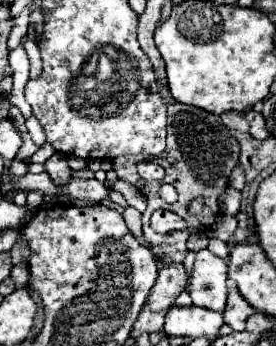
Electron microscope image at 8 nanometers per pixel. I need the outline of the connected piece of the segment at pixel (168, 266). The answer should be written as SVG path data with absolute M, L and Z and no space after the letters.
M162 263L162 269L158 271L156 285L152 287L152 293L148 295L146 305L150 311L162 311L170 309L176 301L176 297L184 291L186 285L186 269L180 263Z

